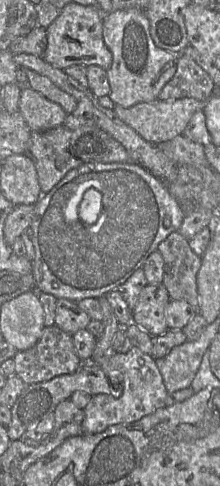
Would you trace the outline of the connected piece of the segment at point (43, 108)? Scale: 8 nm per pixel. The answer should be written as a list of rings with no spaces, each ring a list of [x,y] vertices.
[[[30,87],[21,89],[18,112],[32,132],[43,132],[60,126],[67,116],[59,104]]]

